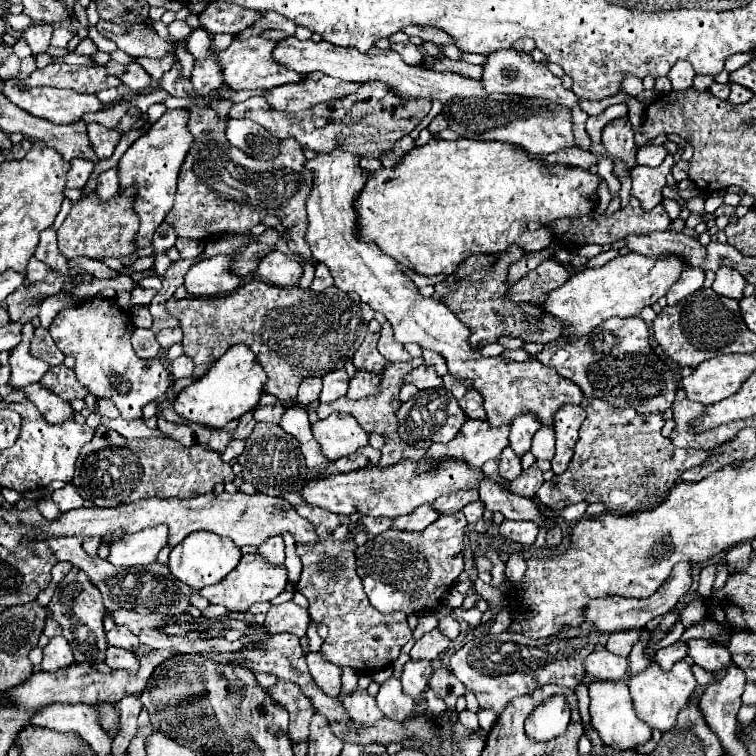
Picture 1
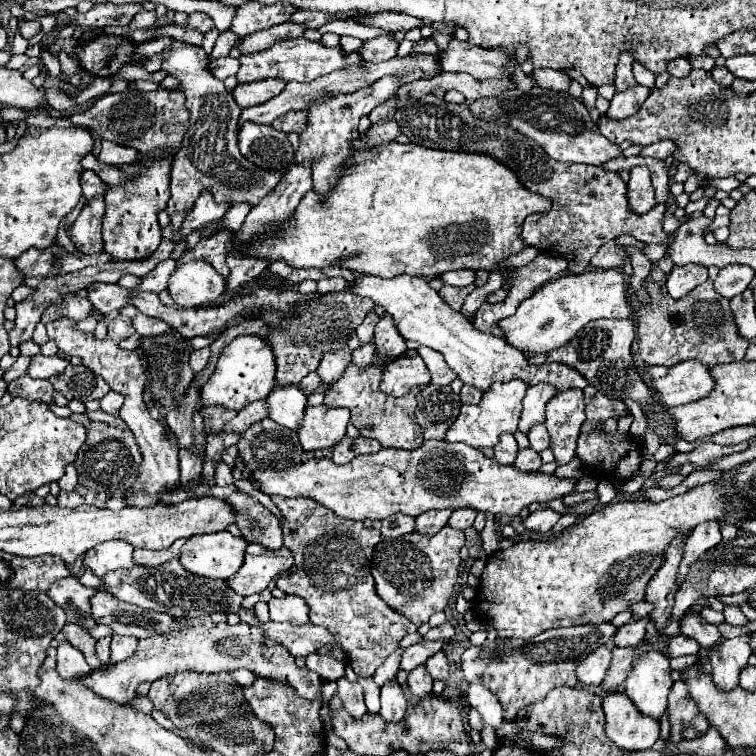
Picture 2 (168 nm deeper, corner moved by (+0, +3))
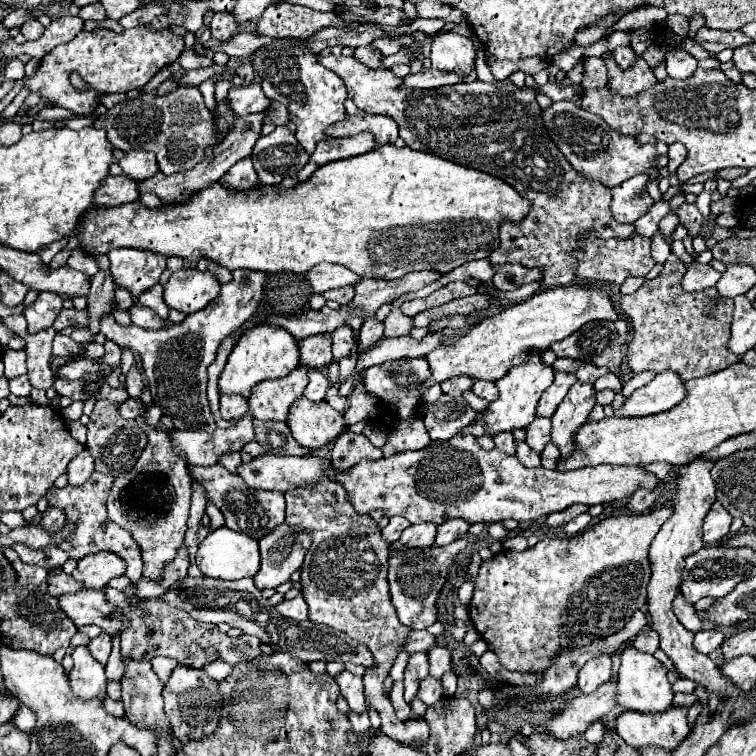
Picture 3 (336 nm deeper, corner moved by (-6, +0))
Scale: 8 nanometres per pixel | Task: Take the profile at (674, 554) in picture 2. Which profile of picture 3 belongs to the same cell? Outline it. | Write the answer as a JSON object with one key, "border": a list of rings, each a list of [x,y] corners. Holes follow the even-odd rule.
{"border":[[[698,456],[696,460],[690,460],[690,464],[682,466],[676,474],[676,492],[672,498],[672,516],[662,524],[660,532],[656,534],[656,538],[650,544],[650,568],[652,568],[652,578],[648,582],[648,612],[652,616],[652,628],[660,634],[660,648],[664,650],[664,654],[674,662],[676,670],[680,672],[688,672],[688,678],[694,682],[702,682],[706,688],[710,688],[710,694],[716,692],[722,696],[722,700],[740,696],[742,690],[736,688],[732,682],[728,682],[718,666],[706,656],[700,654],[694,646],[692,646],[692,638],[694,632],[688,632],[678,618],[672,612],[672,600],[680,588],[680,580],[682,580],[682,568],[684,568],[684,558],[694,554],[696,550],[700,550],[704,546],[702,540],[702,520],[706,518],[710,506],[716,500],[716,488],[714,488],[714,480],[710,478],[710,470],[712,470],[714,462],[706,460],[704,456]]]}

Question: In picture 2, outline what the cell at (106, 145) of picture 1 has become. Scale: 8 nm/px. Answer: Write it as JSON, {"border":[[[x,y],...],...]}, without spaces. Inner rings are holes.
{"border":[[[102,141],[98,161],[108,163],[108,165],[128,165],[128,163],[134,163],[136,157],[138,157],[138,151],[134,151],[130,147],[114,145],[112,141]]]}

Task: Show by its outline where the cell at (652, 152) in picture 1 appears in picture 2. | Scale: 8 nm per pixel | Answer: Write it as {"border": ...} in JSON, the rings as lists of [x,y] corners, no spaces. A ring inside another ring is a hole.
{"border":[[[666,139],[666,141],[658,141],[658,143],[654,143],[654,145],[648,145],[648,147],[644,147],[642,149],[642,157],[654,157],[654,159],[660,159],[660,161],[664,161],[668,155],[672,155],[674,153],[674,141],[670,141],[670,139]]]}

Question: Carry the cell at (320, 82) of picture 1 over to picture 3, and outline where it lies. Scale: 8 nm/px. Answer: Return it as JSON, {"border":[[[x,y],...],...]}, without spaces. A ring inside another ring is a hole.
{"border":[[[248,84],[248,86],[232,86],[228,90],[228,104],[236,116],[248,116],[254,112],[264,112],[270,104],[270,100],[264,96],[260,84]]]}

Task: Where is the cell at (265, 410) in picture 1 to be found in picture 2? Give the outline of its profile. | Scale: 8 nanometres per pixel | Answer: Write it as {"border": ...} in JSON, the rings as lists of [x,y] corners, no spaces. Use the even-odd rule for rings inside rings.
{"border":[[[254,401],[250,405],[246,405],[244,409],[238,411],[238,415],[226,423],[226,429],[224,431],[236,431],[236,433],[242,433],[246,431],[250,425],[262,421],[264,417],[268,417],[266,413],[266,401]]]}

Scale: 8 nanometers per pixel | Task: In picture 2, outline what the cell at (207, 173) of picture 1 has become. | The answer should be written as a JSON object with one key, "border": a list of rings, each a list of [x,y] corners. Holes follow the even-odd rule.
{"border":[[[172,39],[170,51],[162,51],[160,55],[162,55],[162,71],[178,81],[176,91],[180,91],[186,97],[186,109],[190,109],[190,127],[172,163],[172,181],[170,181],[172,197],[168,201],[166,211],[170,215],[182,211],[190,213],[202,189],[210,189],[218,205],[248,203],[254,207],[262,197],[266,197],[266,193],[274,191],[274,187],[282,179],[284,169],[282,171],[258,169],[256,165],[250,165],[246,157],[240,155],[236,131],[242,109],[234,101],[232,93],[224,89],[224,83],[210,75],[208,57],[202,47]]]}

